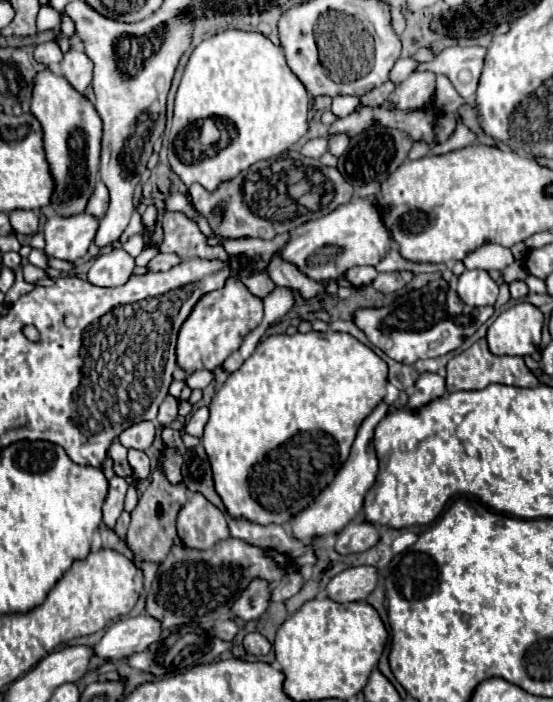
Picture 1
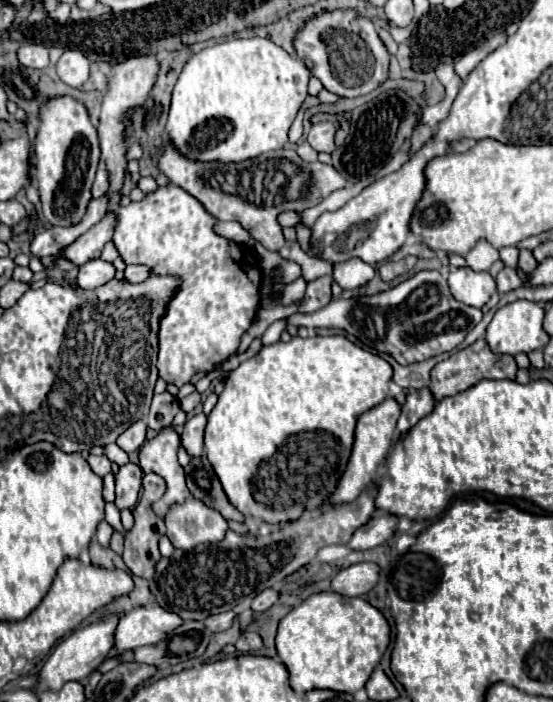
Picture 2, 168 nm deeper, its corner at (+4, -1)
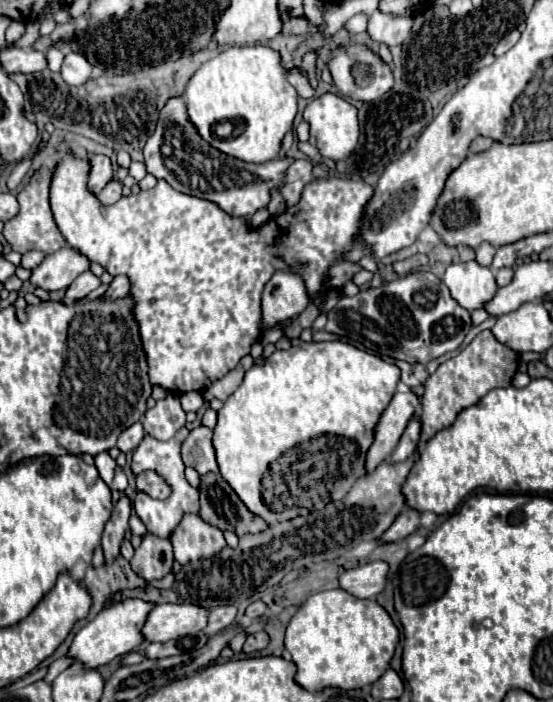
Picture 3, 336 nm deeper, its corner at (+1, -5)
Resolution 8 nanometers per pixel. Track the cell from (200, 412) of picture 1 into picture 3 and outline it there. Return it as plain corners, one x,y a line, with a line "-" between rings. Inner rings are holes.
197,427
193,429
187,439
183,441
183,463
197,469
199,475
217,471
217,461
215,461
215,451
211,445
211,435
213,431
209,427

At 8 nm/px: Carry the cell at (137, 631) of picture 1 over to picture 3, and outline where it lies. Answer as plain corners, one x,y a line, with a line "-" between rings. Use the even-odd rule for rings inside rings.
165,603
153,607
153,611
147,615
141,633
149,643
165,643
177,637
203,631
205,625
207,625
207,611
199,609
199,605

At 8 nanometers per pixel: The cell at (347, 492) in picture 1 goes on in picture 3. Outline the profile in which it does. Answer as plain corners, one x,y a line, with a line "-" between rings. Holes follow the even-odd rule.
411,391
407,393
395,393
389,407
383,411
381,419
375,425
373,431
373,443
367,451
365,459
365,471
373,473
373,469
395,449
399,437
403,435
409,419
415,415
415,409
419,405
419,397

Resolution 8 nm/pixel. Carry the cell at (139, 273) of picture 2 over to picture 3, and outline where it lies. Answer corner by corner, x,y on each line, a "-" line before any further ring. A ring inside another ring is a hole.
117,275
109,287
109,291
103,295
107,299
119,299
119,297
127,297
131,291
131,281
127,275

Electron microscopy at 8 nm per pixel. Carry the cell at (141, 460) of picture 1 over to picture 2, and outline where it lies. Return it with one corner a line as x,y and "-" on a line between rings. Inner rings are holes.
126,463
120,467
120,473
116,477
116,499
114,505
122,509
132,509
138,503
138,493
142,487
142,469
140,465

